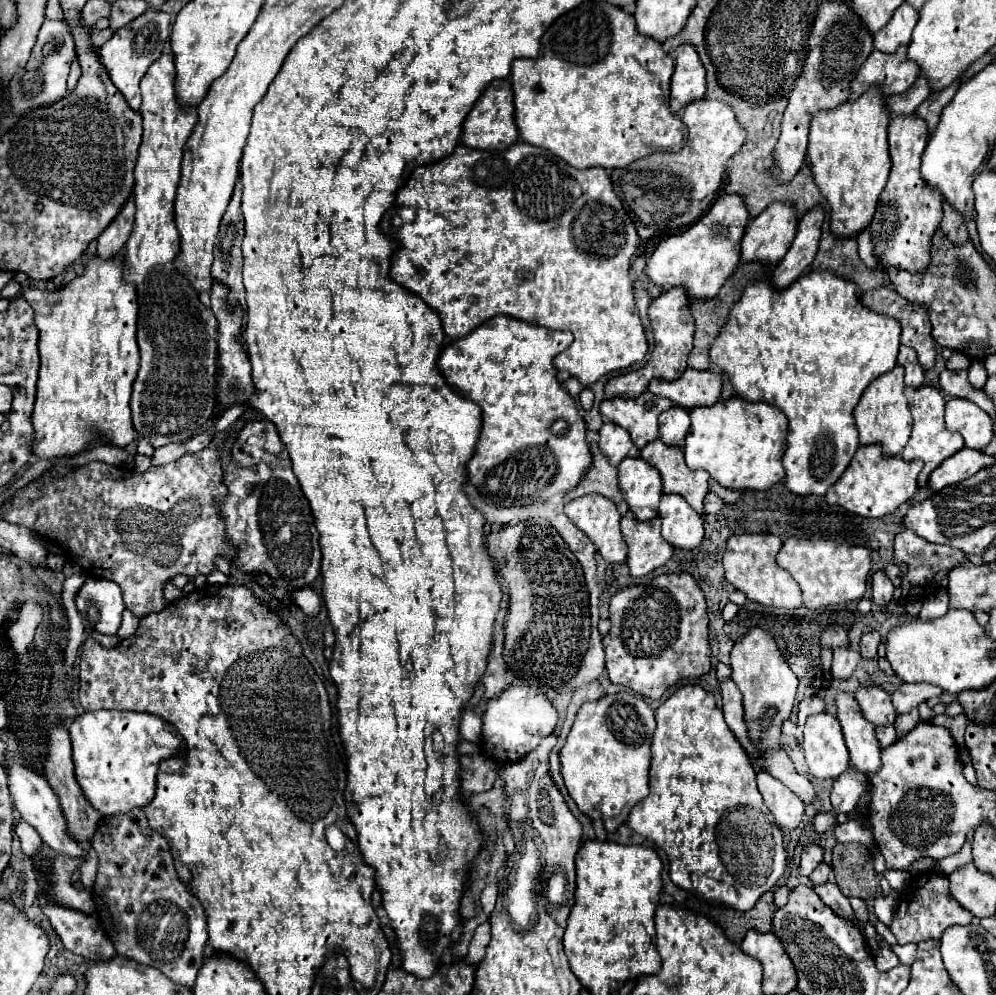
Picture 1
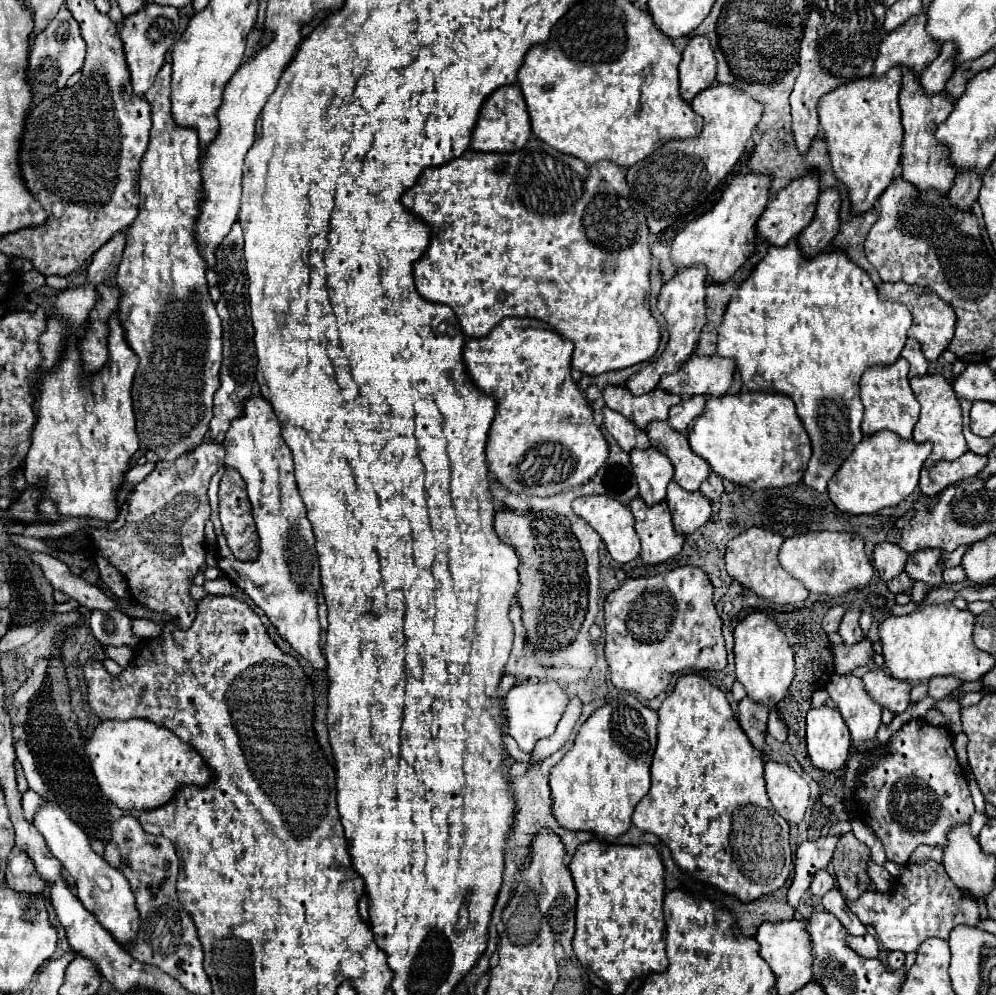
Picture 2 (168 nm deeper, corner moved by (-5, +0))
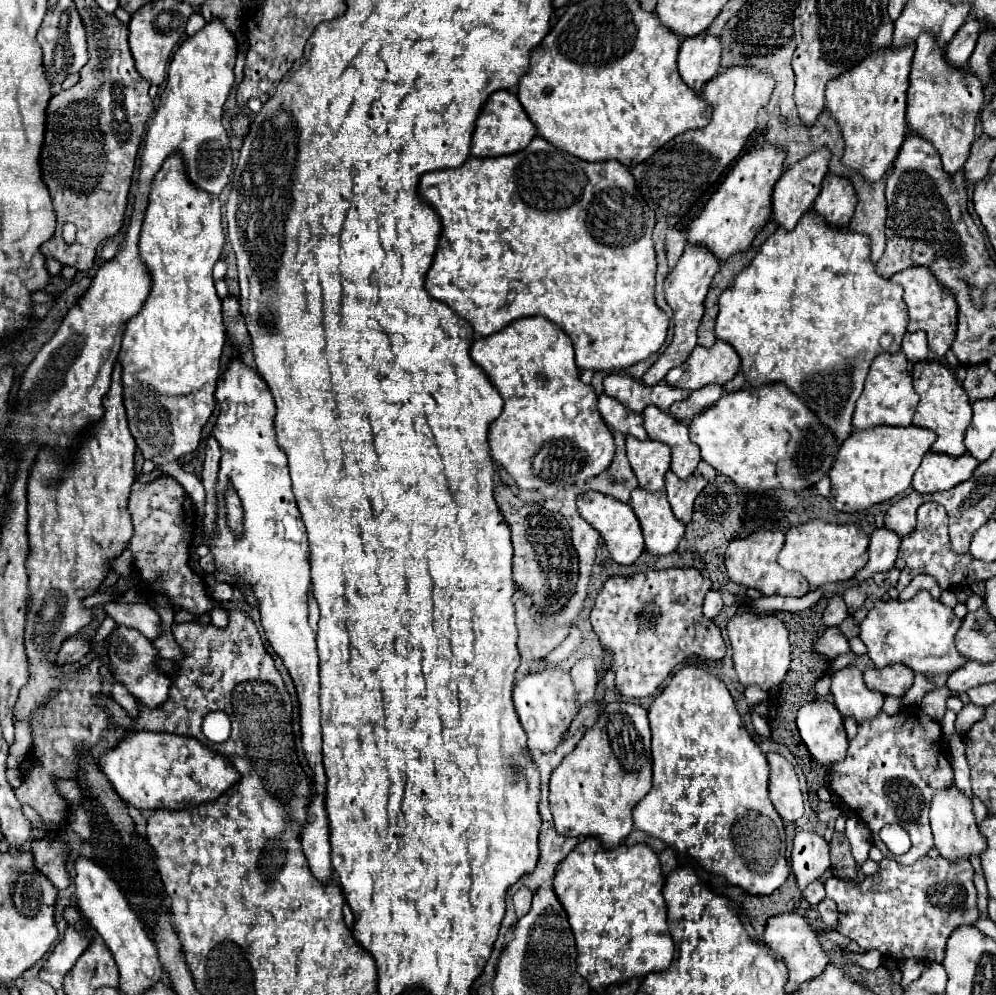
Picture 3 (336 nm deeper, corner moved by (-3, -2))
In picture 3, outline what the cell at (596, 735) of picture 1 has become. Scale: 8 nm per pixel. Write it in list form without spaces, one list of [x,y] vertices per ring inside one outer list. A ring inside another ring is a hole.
[[[608,703],[598,715],[596,723],[586,729],[578,741],[574,753],[566,755],[566,761],[554,769],[550,777],[550,813],[554,827],[564,837],[598,837],[606,849],[612,849],[624,841],[634,829],[632,807],[652,787],[652,753],[650,753],[650,725],[648,711],[634,703]]]

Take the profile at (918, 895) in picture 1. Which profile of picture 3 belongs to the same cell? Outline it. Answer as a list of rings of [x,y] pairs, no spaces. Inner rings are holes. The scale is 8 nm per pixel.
[[[922,857],[914,865],[900,865],[894,859],[882,859],[880,871],[872,877],[864,877],[864,881],[844,883],[838,877],[830,877],[826,881],[826,895],[836,901],[840,921],[838,931],[860,945],[860,949],[870,951],[878,949],[882,955],[904,961],[904,959],[920,959],[920,961],[942,961],[944,945],[948,935],[960,925],[974,925],[978,921],[976,909],[976,887],[974,887],[974,869],[970,861],[962,859],[958,863],[948,863],[942,857]]]

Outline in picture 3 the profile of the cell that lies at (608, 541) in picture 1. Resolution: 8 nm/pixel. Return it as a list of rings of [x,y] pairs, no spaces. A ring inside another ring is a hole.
[[[588,491],[578,495],[578,511],[582,519],[586,519],[602,535],[604,545],[616,563],[632,565],[640,557],[640,553],[644,551],[644,539],[642,539],[642,529],[638,525],[638,519],[634,517],[634,511],[630,509],[630,505],[614,497],[606,497],[602,493]]]

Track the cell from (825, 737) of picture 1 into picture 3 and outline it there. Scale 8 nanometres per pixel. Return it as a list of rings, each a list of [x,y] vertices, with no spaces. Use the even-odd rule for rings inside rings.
[[[814,701],[798,711],[796,725],[810,755],[820,765],[832,765],[846,757],[848,739],[838,709],[828,701]]]

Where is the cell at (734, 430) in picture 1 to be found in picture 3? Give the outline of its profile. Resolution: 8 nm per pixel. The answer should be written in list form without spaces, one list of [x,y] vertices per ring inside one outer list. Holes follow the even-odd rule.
[[[782,383],[726,393],[712,407],[696,415],[688,427],[692,443],[702,451],[702,459],[744,491],[804,491],[828,473],[838,455],[834,437],[826,433],[800,397]]]

